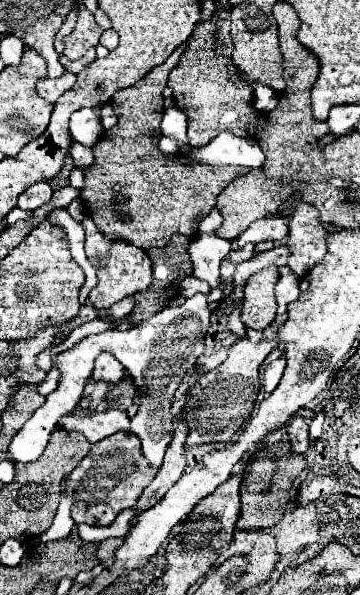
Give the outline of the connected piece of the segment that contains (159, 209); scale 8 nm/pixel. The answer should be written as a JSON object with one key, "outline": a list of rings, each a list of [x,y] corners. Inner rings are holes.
{"outline":[[[185,44],[175,48],[165,64],[147,72],[137,84],[119,88],[119,92],[111,96],[111,106],[115,108],[119,122],[105,130],[103,138],[93,148],[95,164],[85,170],[81,200],[99,232],[111,240],[127,240],[143,250],[165,246],[175,232],[193,236],[197,232],[197,224],[215,208],[215,198],[219,192],[231,180],[249,172],[245,166],[199,166],[183,154],[163,154],[155,146],[155,136],[161,136],[161,92],[167,86],[167,76],[177,66],[183,50]],[[117,212],[129,214],[131,222],[121,224],[121,220],[115,220]]]}

